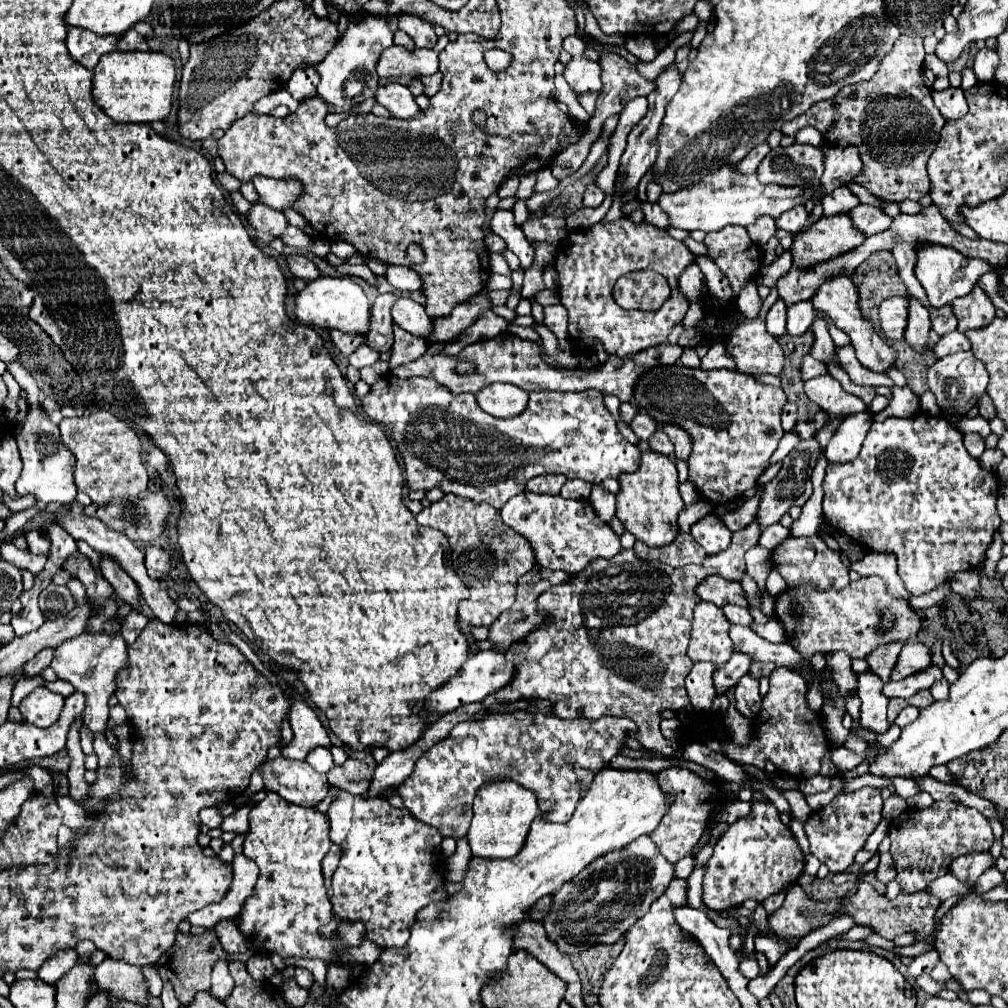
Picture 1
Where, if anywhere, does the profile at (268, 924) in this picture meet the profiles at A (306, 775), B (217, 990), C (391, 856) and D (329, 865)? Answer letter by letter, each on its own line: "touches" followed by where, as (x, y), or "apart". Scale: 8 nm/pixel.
A: touches (289, 801)
B: apart
C: touches (339, 925)
D: touches (322, 860)

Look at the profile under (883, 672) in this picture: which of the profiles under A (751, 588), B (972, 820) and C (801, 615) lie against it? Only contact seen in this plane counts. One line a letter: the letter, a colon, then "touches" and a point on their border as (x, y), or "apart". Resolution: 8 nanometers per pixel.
A: apart
B: apart
C: touches (884, 644)

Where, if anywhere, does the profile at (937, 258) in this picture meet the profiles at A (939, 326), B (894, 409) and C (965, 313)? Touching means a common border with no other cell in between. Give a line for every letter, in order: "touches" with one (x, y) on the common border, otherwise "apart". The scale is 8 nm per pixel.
A: touches (939, 307)
B: apart
C: touches (965, 295)

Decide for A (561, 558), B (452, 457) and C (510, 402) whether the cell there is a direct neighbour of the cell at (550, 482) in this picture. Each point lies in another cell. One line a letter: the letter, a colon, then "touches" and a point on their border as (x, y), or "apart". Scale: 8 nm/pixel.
A: touches (541, 493)
B: touches (544, 474)
C: apart

